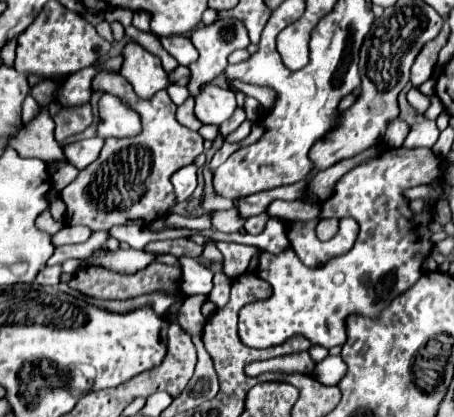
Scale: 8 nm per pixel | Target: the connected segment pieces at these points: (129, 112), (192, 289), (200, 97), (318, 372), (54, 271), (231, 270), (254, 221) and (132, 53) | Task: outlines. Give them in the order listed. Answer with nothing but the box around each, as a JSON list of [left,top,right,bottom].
[[98,93,142,137],[178,257,212,295],[196,83,236,125],[314,355,346,385],[36,265,62,285],[216,243,258,277],[244,213,268,235],[120,41,168,99]]

